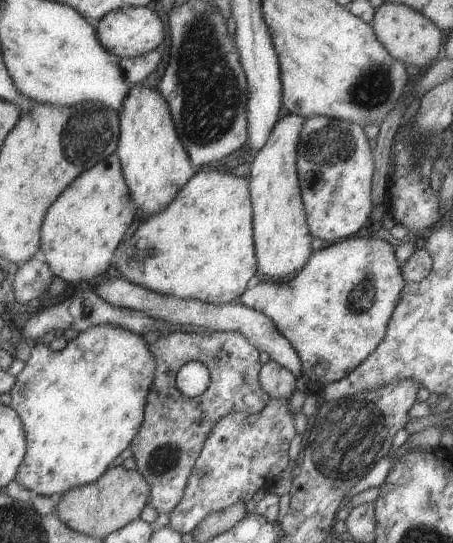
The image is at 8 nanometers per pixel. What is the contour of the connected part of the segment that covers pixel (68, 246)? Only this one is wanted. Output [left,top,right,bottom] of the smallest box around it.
[39,153,138,287]

